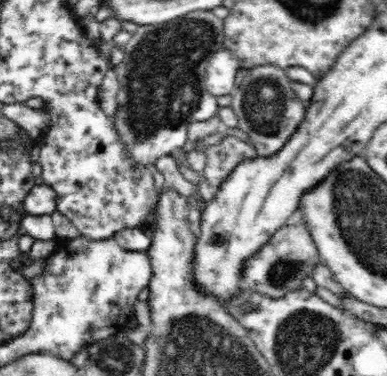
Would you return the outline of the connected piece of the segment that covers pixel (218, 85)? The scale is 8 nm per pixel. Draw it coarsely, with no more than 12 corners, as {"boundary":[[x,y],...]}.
{"boundary":[[223,48],[208,60],[202,87],[216,97],[235,89],[242,67]]}

